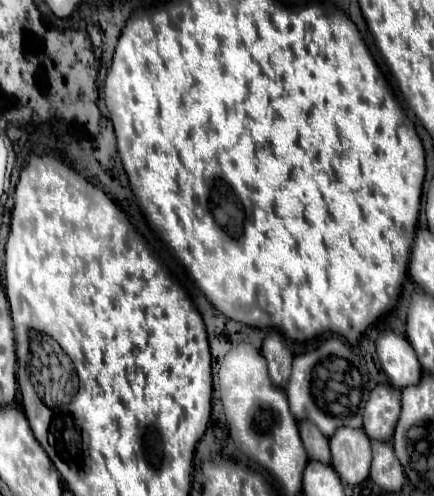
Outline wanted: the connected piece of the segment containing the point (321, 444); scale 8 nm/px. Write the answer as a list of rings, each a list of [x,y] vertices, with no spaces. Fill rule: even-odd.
[[[310,420],[300,422],[300,436],[302,436],[302,442],[306,446],[310,460],[330,462],[328,438],[322,436],[322,432],[318,432],[318,428],[314,428],[314,424],[310,424]]]

